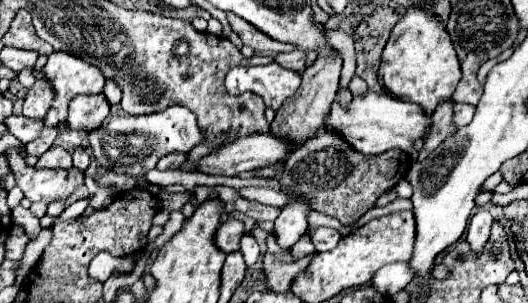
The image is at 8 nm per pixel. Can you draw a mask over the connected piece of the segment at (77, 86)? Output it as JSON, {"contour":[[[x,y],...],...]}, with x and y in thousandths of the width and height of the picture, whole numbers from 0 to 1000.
{"contour":[[[102,172],[102,178],[95,178],[87,218],[80,224],[80,238],[83,238],[87,264],[95,271],[95,284],[102,290],[102,337],[98,337],[91,376],[87,376],[83,396],[80,396],[80,409],[83,409],[80,436],[72,442],[72,455],[64,455],[61,469],[49,475],[49,502],[61,508],[61,515],[80,515],[87,495],[98,488],[98,475],[102,475],[102,462],[106,462],[110,446],[106,422],[110,422],[110,409],[117,409],[117,403],[125,396],[125,383],[129,383],[129,337],[133,337],[133,323],[140,323],[144,310],[193,310],[197,277],[201,277],[197,251],[193,251],[193,238],[189,238],[186,224],[178,224],[174,211],[159,205],[155,191],[133,185],[133,178],[125,178],[125,172]]]}

